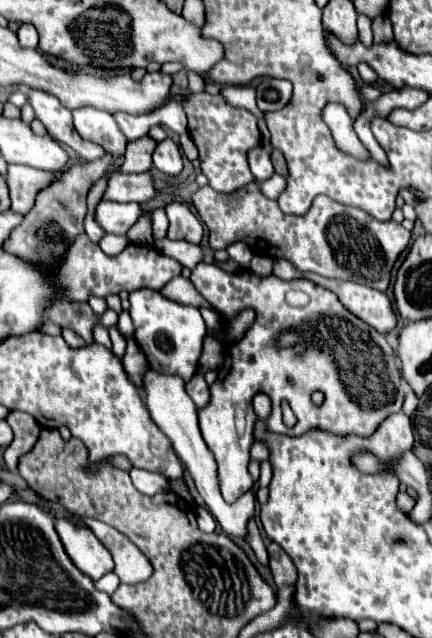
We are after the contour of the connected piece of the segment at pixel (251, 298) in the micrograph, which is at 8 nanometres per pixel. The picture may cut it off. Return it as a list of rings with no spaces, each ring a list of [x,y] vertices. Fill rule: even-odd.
[[[199,263],[199,267],[191,271],[191,281],[179,275],[161,289],[161,295],[181,305],[191,305],[197,309],[205,307],[217,315],[223,313],[231,317],[221,317],[223,335],[227,343],[241,339],[227,349],[217,381],[209,387],[211,399],[203,409],[199,409],[201,435],[215,455],[219,491],[227,503],[239,499],[239,495],[253,487],[253,479],[247,471],[255,427],[255,423],[249,423],[249,407],[257,393],[265,393],[273,401],[273,413],[267,419],[269,429],[273,433],[287,435],[303,435],[311,429],[321,429],[331,435],[367,437],[375,433],[385,417],[399,411],[403,405],[405,383],[395,367],[395,353],[391,345],[381,333],[349,313],[339,303],[337,295],[327,289],[315,289],[315,285],[307,281],[283,283],[275,275],[261,277],[249,269],[229,275],[215,265]],[[283,333],[293,333],[297,339],[317,339],[317,345],[297,341],[293,347],[279,347],[277,339]],[[313,391],[327,391],[323,405],[317,407],[311,401]],[[283,401],[287,401],[297,415],[297,425],[291,429],[283,423]]]

